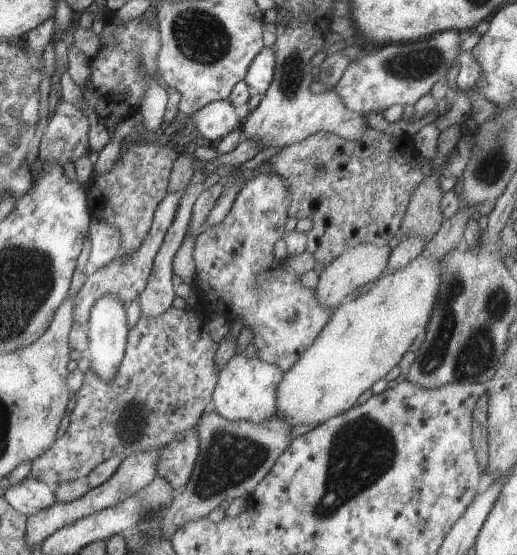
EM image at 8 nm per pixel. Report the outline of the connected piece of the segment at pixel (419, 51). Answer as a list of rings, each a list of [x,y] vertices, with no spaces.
[[[444,31],[433,34],[427,39],[410,41],[408,43],[390,43],[380,46],[379,50],[374,52],[364,51],[361,56],[352,60],[333,91],[342,98],[345,106],[361,115],[367,115],[369,112],[383,113],[392,105],[404,104],[408,106],[410,104],[412,106],[422,96],[428,94],[432,86],[458,62],[458,56],[460,55],[458,44],[461,44],[460,32]]]

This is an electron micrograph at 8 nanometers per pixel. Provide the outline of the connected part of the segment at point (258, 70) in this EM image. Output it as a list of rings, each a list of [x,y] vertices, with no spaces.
[[[265,47],[250,64],[244,82],[248,84],[252,94],[264,94],[272,83],[275,70],[274,50]]]

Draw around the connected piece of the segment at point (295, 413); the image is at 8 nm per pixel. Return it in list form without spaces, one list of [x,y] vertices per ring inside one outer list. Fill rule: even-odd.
[[[420,255],[403,269],[385,272],[382,278],[368,286],[370,291],[367,294],[340,304],[332,312],[312,346],[284,373],[284,377],[278,383],[276,418],[288,421],[290,427],[300,426],[300,423],[320,425],[358,404],[359,398],[371,389],[375,382],[384,379],[410,350],[420,332],[426,330],[431,310],[438,298],[438,285],[441,283],[440,262],[441,260],[432,263],[430,259]]]

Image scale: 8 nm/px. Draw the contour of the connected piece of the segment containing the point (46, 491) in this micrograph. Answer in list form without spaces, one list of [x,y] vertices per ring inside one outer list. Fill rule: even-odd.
[[[31,476],[26,477],[18,484],[8,484],[6,478],[1,480],[4,490],[3,497],[19,513],[33,515],[39,510],[44,510],[56,502],[54,491],[46,484]]]

